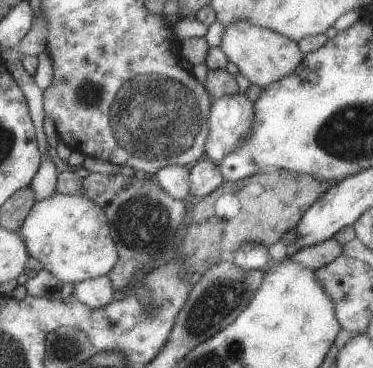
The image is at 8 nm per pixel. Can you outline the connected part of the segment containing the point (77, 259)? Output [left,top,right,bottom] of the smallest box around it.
[18,193,119,284]

